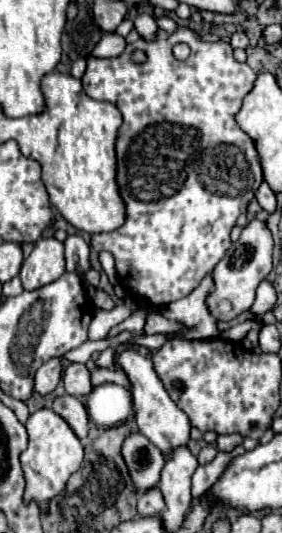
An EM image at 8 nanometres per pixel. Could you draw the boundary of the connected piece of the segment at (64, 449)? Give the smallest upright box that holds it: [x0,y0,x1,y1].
[22,409,82,513]

